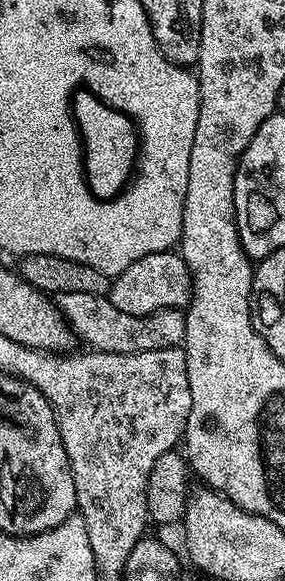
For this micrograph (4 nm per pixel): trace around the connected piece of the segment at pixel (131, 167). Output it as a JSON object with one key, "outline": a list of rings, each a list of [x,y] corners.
{"outline":[[[88,92],[74,93],[71,109],[81,135],[85,183],[96,198],[117,197],[129,185],[139,161],[139,130],[134,119]]]}

